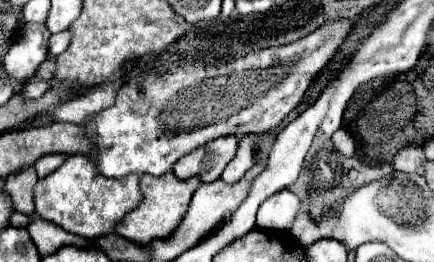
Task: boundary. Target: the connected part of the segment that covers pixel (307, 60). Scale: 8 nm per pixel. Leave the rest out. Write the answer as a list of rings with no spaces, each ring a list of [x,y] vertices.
[[[337,19],[325,21],[317,31],[307,37],[281,47],[251,51],[241,59],[229,59],[219,63],[191,61],[191,57],[165,55],[157,65],[167,71],[163,77],[149,73],[141,77],[139,83],[129,83],[119,89],[117,101],[111,109],[101,111],[91,119],[85,129],[87,135],[95,141],[97,153],[95,161],[99,171],[111,179],[123,179],[129,173],[151,173],[163,175],[173,169],[173,165],[189,155],[193,149],[207,145],[209,141],[225,135],[245,135],[245,133],[267,133],[277,127],[303,99],[313,77],[327,65],[327,61],[337,53],[353,29],[353,21]]]

